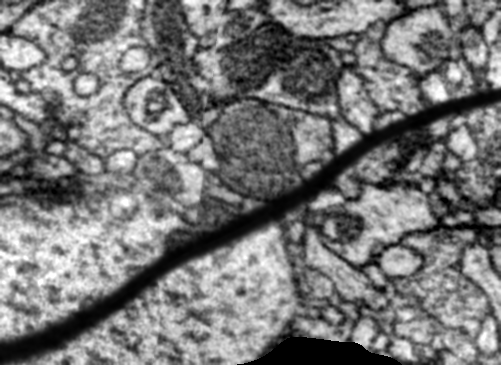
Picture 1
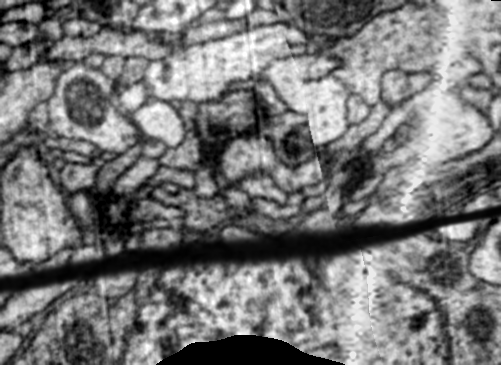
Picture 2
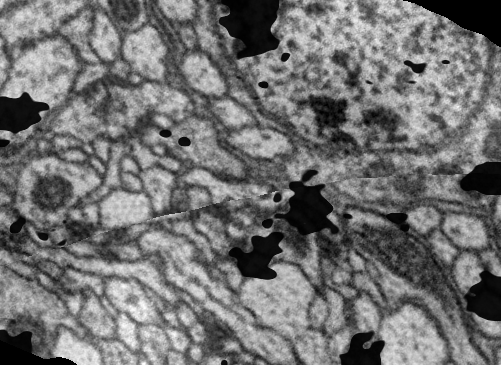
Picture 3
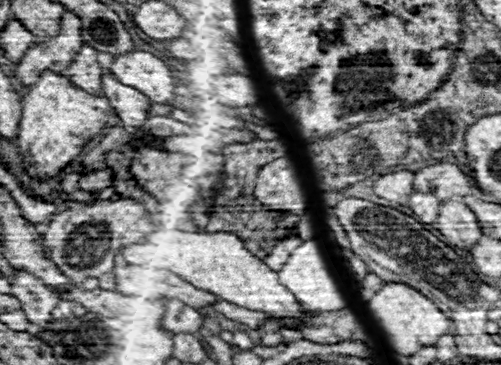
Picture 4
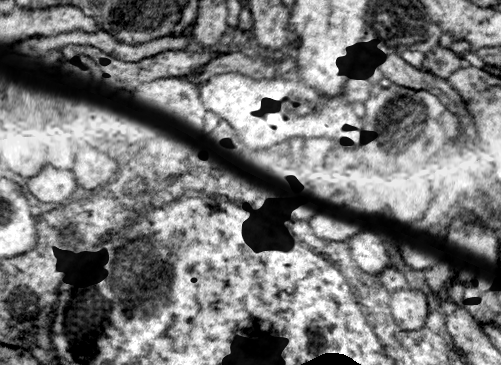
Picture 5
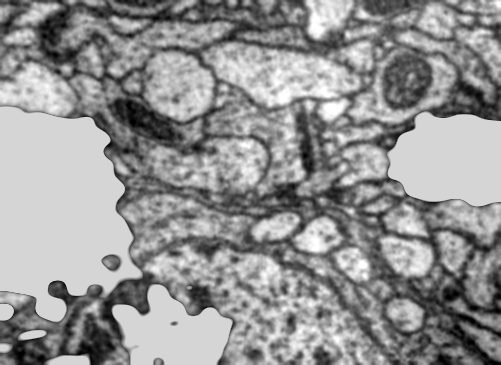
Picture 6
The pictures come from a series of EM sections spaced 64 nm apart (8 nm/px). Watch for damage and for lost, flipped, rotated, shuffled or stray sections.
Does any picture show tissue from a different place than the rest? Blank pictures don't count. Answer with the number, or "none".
1

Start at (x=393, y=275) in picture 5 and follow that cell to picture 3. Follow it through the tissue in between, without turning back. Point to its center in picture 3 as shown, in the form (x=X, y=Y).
(x=185, y=30)

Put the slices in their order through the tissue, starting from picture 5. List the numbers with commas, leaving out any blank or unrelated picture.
5, 6, 4, 2, 3

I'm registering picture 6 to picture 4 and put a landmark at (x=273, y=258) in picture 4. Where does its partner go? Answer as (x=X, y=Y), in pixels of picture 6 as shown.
(x=228, y=90)

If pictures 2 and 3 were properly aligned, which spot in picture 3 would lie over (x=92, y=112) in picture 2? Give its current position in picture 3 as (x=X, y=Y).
(x=59, y=188)

